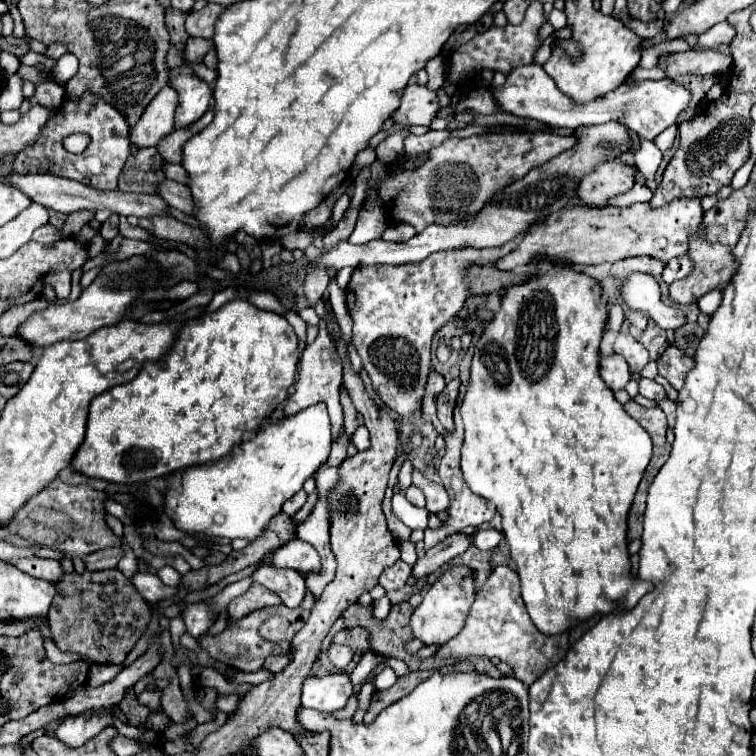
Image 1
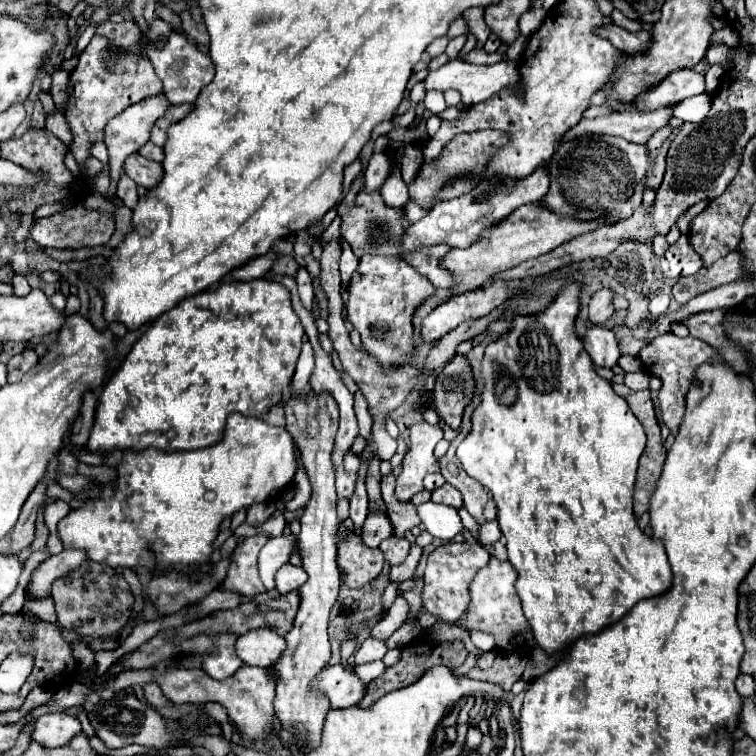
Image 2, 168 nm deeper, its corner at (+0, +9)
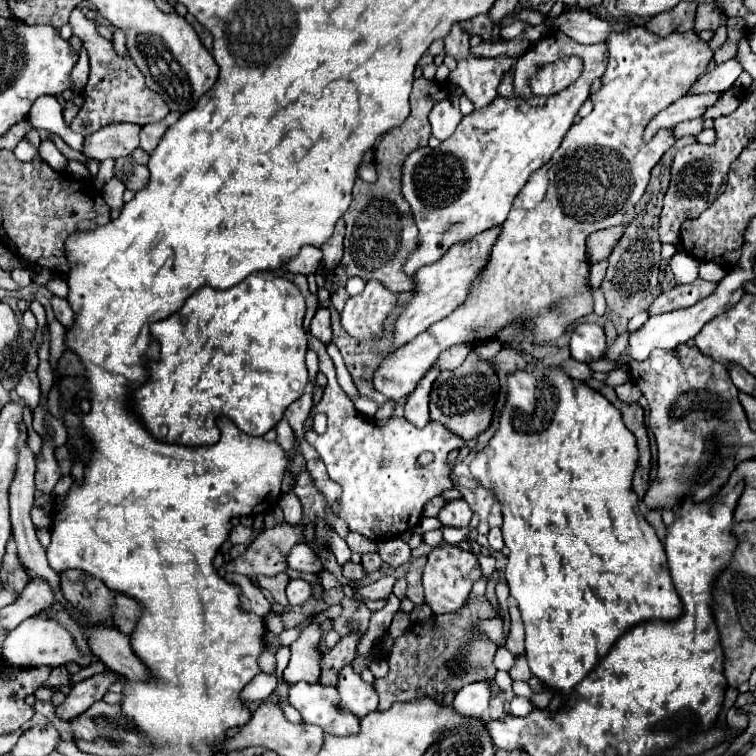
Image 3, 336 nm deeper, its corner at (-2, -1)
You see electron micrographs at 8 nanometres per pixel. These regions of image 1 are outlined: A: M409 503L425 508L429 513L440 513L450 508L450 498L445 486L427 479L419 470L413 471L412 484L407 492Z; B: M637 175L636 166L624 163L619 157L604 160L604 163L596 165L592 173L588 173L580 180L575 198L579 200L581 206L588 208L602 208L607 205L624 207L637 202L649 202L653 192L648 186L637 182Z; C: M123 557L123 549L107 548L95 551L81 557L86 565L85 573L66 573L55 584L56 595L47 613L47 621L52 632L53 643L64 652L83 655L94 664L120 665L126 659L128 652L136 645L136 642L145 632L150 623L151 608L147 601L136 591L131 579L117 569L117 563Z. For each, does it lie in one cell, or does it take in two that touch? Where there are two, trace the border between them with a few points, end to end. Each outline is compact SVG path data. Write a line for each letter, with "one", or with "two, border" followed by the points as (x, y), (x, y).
A: two, border (412, 484), (423, 492), (425, 507)
B: two, border (636, 181), (627, 191), (615, 195), (608, 204)
C: two, border (115, 568), (100, 570), (86, 571)

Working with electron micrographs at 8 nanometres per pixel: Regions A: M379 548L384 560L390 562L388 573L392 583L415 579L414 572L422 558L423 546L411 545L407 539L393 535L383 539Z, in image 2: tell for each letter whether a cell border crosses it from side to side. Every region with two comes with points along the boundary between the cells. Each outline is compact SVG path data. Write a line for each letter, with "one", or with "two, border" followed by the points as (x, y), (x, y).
A: two, border (411, 545), (405, 558), (398, 565), (391, 567)

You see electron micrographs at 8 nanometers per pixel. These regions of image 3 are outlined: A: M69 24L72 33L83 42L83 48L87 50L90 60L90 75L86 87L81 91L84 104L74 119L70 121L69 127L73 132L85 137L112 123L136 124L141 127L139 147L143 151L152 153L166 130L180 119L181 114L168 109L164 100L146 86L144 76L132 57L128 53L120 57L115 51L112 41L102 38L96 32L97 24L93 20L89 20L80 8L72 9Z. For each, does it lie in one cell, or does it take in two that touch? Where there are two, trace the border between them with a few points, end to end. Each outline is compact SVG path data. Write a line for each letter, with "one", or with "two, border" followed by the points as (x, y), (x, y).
A: two, border (170, 110), (158, 121), (147, 122), (140, 126)

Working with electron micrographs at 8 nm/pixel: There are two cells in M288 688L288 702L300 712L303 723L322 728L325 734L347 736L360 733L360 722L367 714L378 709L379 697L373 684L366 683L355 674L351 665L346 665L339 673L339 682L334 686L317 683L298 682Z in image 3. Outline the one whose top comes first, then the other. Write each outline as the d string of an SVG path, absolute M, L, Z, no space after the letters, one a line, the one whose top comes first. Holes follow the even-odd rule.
M346 665L339 673L339 682L335 686L339 693L339 703L352 715L363 719L378 709L379 697L373 684L366 683L355 674L351 665Z
M298 682L288 688L288 702L300 712L303 723L322 728L325 734L347 736L360 733L361 718L339 703L338 689L317 683Z

